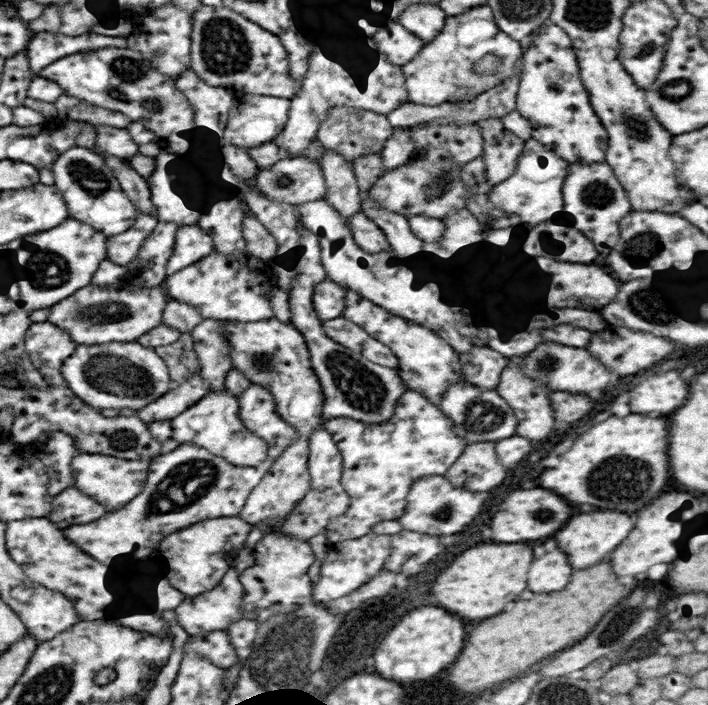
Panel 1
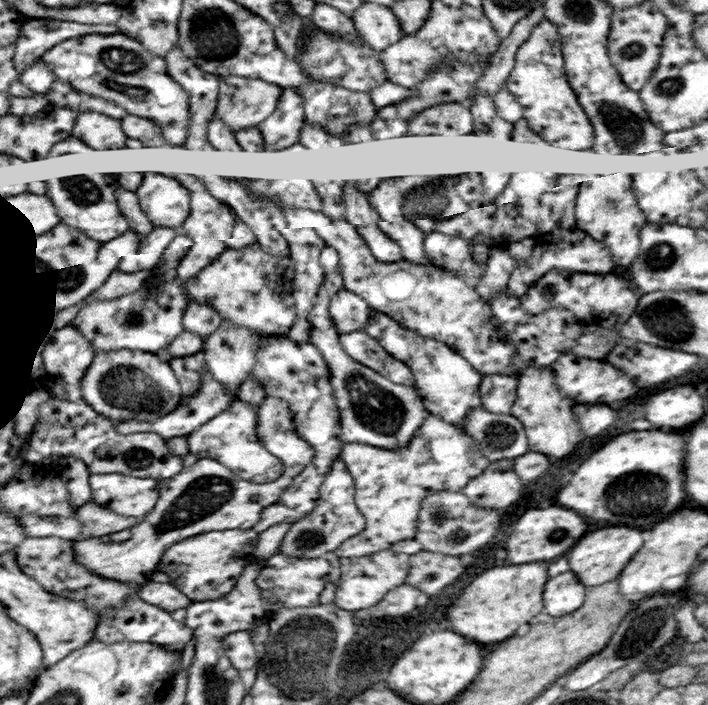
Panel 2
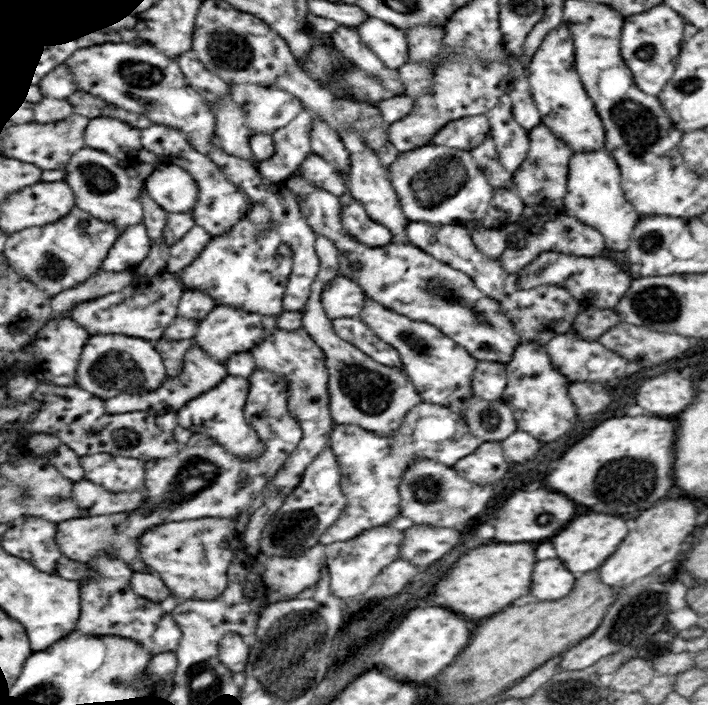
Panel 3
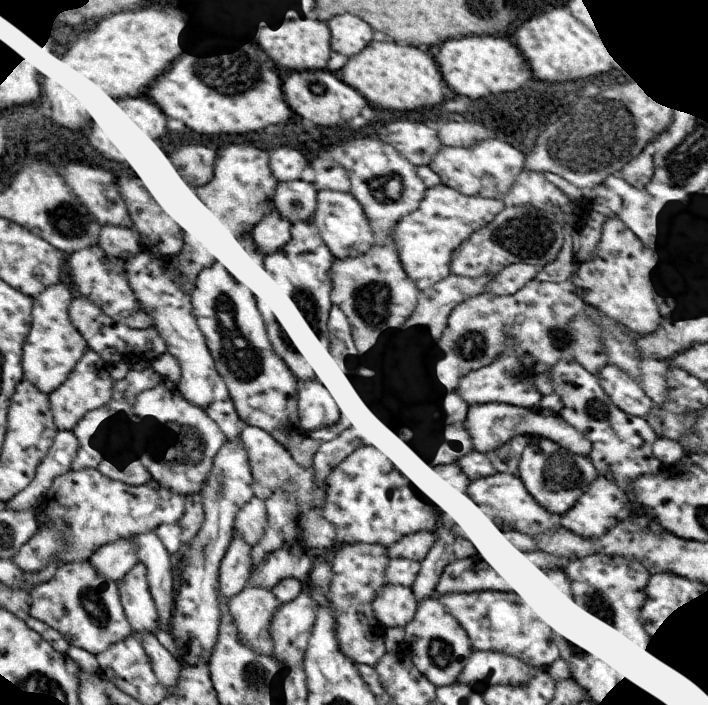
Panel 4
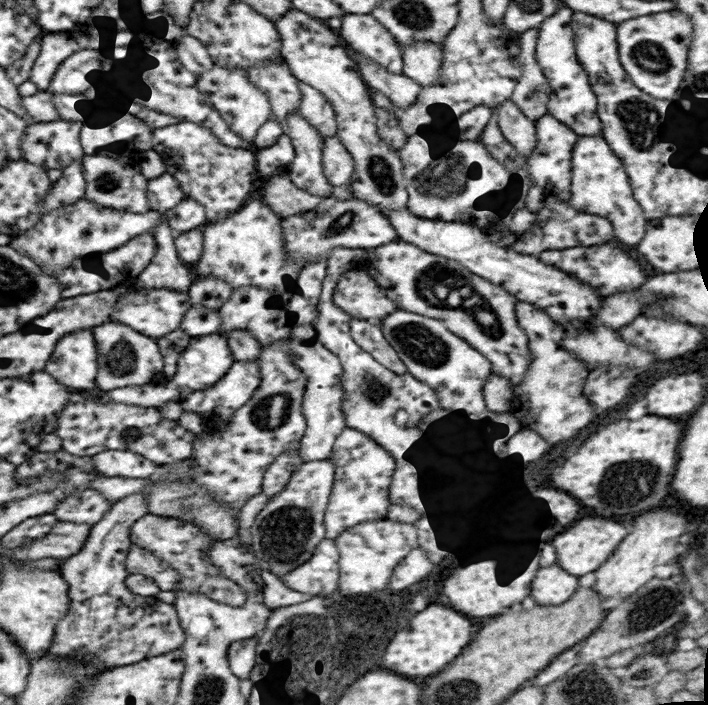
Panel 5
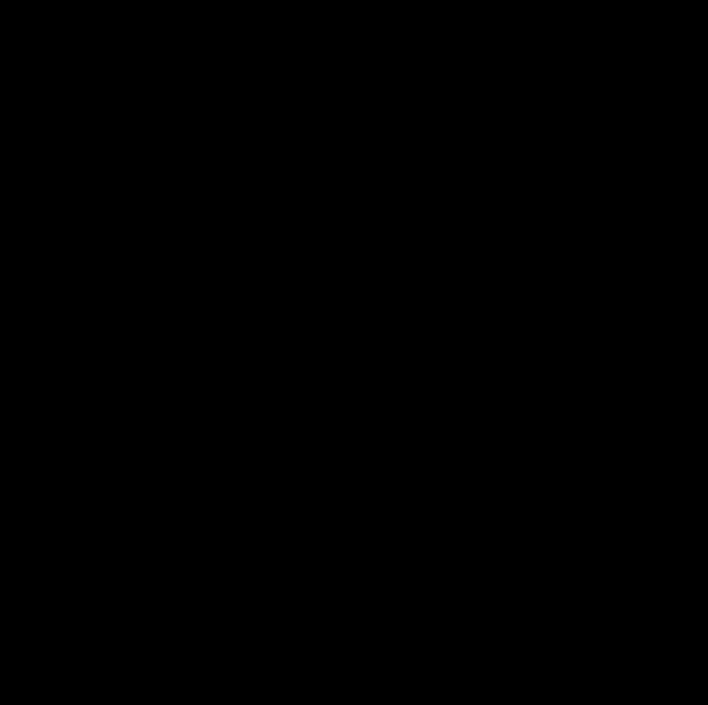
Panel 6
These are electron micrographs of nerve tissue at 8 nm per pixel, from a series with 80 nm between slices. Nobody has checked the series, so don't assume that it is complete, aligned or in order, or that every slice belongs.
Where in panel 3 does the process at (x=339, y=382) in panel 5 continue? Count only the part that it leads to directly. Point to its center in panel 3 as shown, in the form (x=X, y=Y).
(x=294, y=355)

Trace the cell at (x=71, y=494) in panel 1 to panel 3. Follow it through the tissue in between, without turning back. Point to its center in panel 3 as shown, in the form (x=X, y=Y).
(x=92, y=500)

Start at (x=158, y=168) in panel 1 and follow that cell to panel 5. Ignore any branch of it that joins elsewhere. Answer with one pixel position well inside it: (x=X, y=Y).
(x=164, y=193)

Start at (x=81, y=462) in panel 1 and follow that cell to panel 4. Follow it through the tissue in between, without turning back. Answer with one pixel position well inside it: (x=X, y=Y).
(x=628, y=396)

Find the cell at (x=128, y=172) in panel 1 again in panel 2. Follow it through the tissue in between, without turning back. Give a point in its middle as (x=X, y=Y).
(x=128, y=202)

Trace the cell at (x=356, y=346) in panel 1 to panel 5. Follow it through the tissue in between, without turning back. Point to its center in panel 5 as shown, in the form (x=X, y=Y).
(x=368, y=334)

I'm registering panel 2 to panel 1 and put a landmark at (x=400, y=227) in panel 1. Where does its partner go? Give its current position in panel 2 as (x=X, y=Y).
(x=413, y=241)

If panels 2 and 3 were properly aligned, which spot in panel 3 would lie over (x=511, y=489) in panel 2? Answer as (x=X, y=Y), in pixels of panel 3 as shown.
(x=497, y=469)

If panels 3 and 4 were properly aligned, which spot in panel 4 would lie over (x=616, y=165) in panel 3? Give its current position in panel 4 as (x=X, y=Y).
(x=25, y=353)

